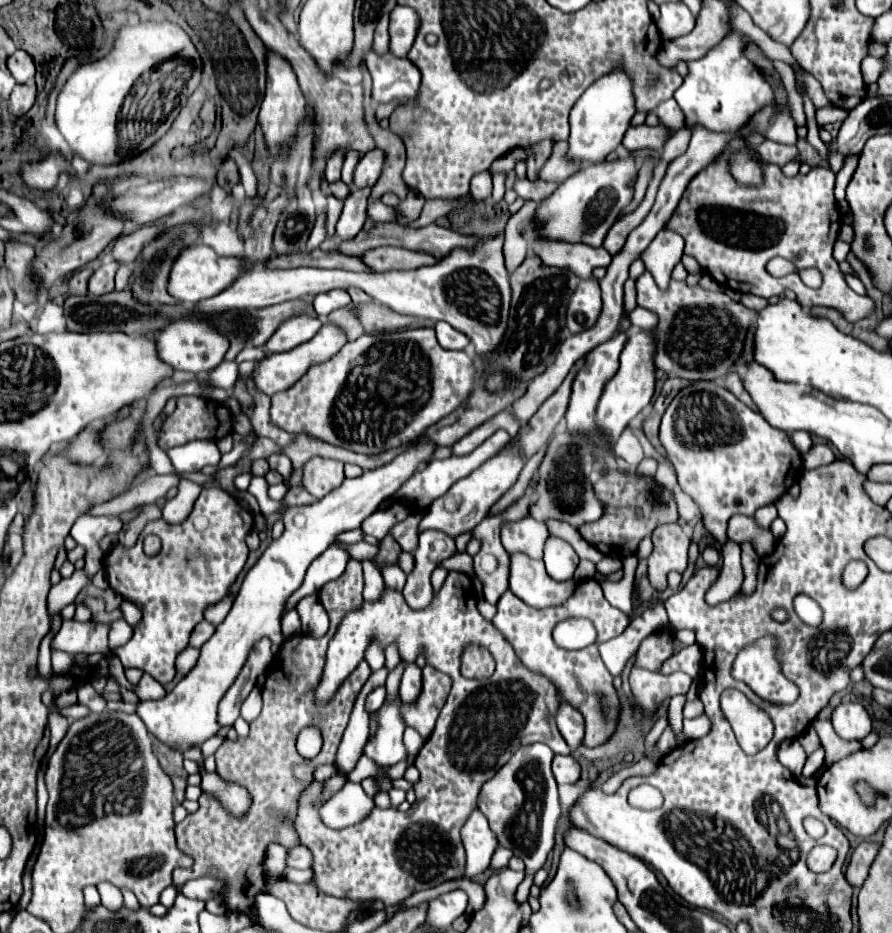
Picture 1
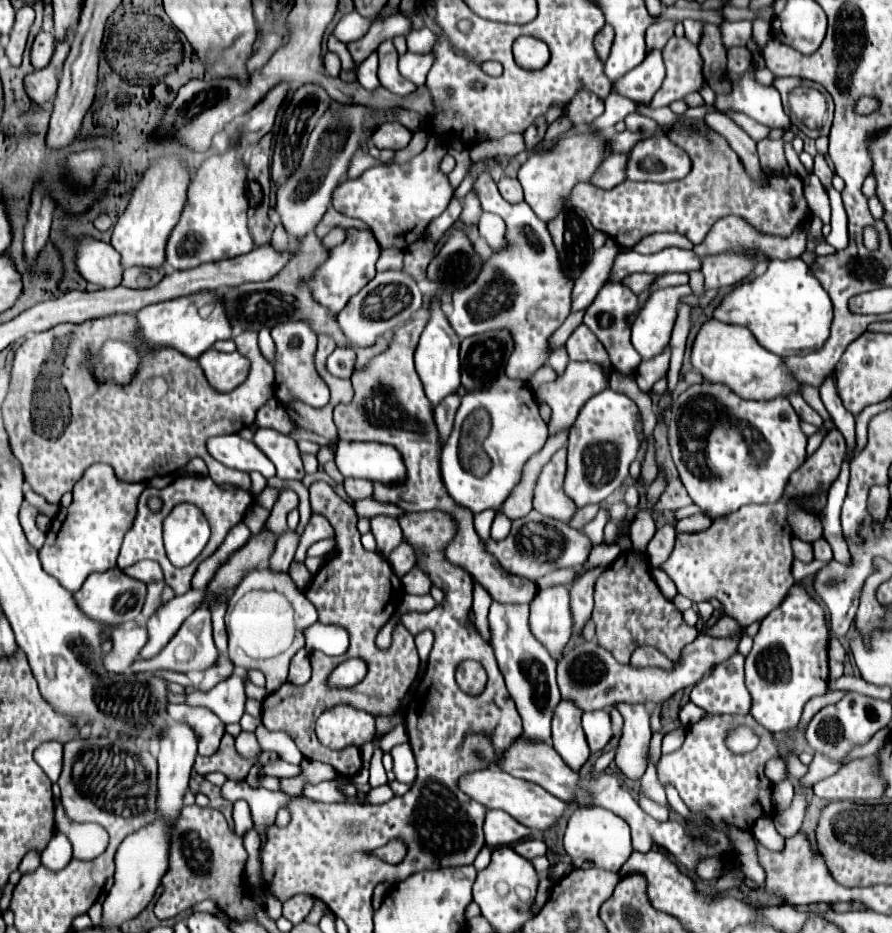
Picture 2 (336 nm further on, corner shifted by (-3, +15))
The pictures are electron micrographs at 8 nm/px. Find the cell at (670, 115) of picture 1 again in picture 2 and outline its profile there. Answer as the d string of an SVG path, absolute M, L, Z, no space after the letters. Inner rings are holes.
M712 113L704 121L710 125L710 129L720 133L730 143L738 157L742 157L742 163L746 165L746 173L750 173L750 177L758 177L758 173L764 173L758 163L756 141L746 131L742 131L732 119L722 113Z

